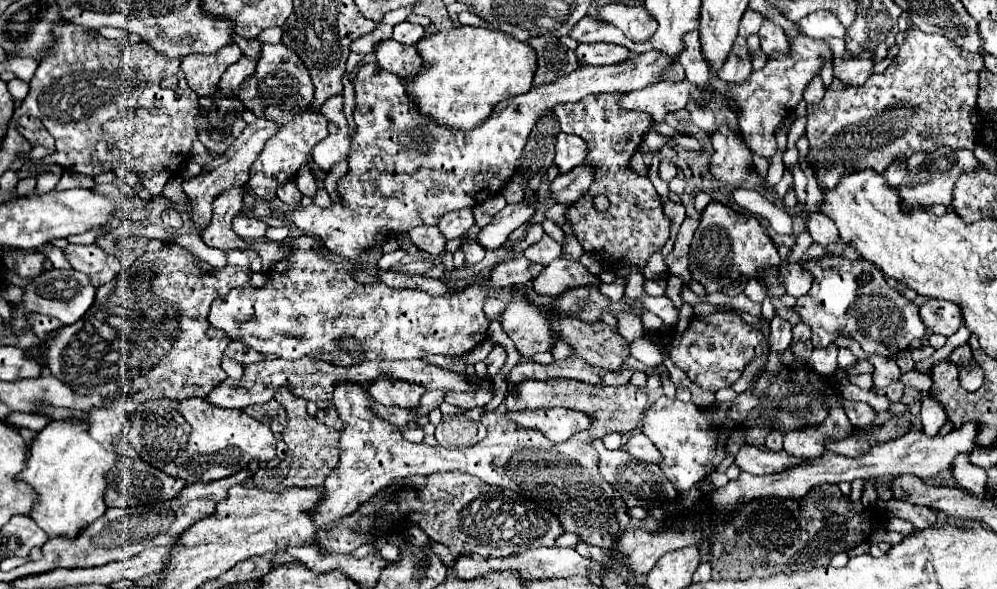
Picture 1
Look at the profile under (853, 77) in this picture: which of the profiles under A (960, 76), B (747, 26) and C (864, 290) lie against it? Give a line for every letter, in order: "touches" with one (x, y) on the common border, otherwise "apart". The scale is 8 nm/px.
A: touches (851, 84)
B: apart
C: apart

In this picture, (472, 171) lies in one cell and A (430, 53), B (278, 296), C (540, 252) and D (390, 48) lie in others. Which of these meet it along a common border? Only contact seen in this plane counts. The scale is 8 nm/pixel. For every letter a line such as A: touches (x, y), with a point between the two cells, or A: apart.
A: touches (451, 128)
B: touches (316, 237)
C: apart
D: touches (390, 71)

